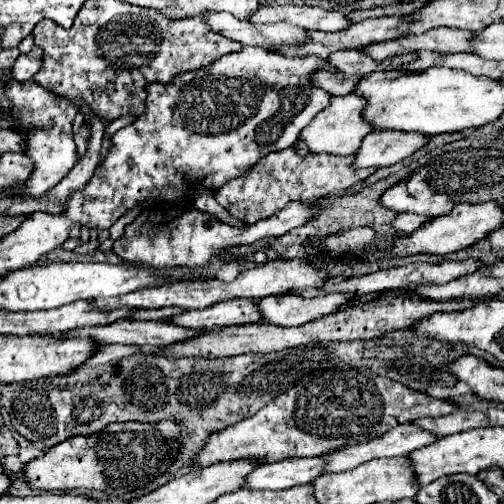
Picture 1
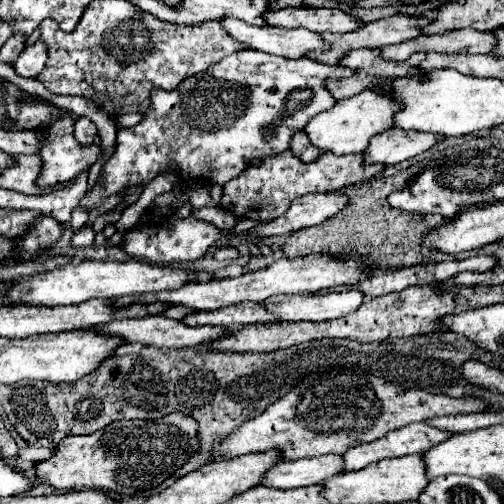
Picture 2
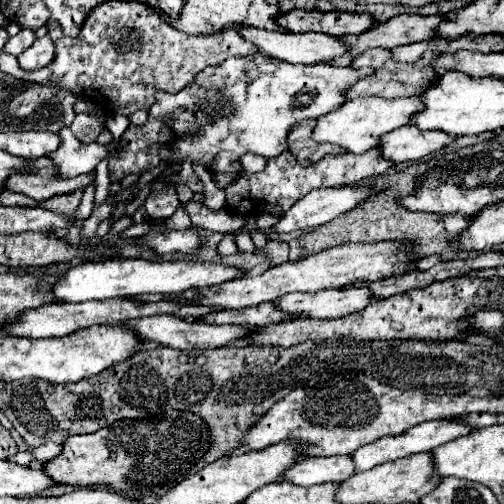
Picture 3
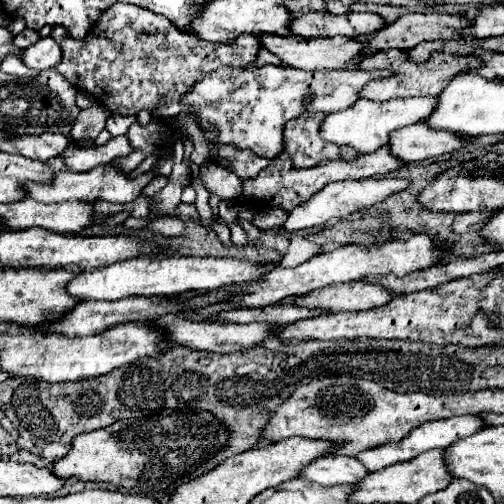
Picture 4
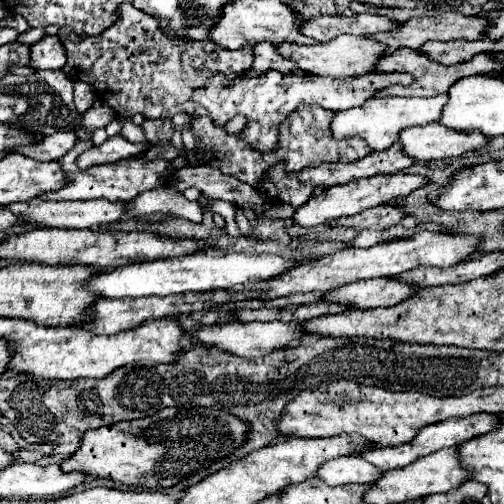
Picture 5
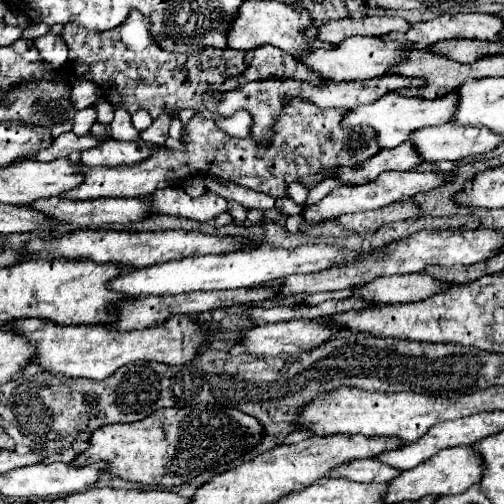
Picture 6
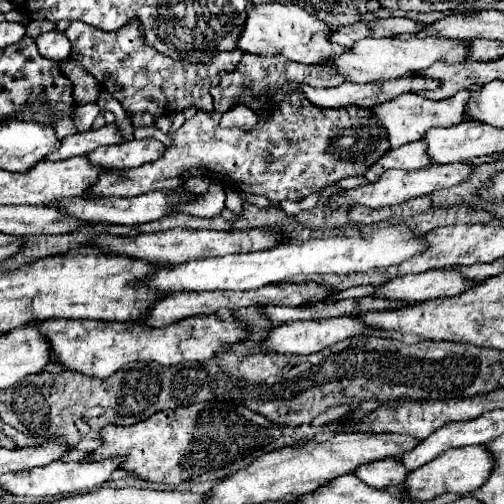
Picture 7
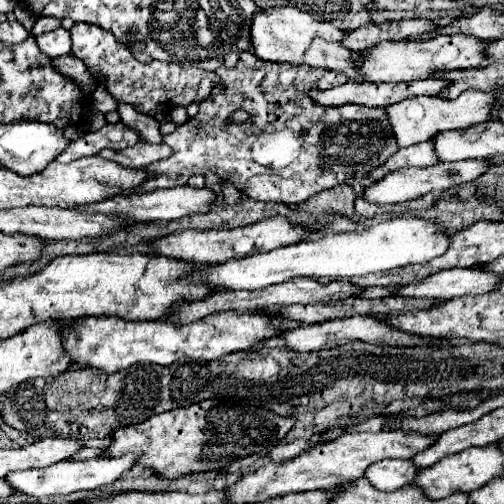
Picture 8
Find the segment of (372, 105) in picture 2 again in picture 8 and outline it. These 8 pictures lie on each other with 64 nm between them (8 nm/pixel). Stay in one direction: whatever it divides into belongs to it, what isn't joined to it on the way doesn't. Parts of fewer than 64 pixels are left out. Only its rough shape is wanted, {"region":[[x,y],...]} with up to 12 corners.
{"region":[[492,94],[388,106],[398,146],[492,120]]}

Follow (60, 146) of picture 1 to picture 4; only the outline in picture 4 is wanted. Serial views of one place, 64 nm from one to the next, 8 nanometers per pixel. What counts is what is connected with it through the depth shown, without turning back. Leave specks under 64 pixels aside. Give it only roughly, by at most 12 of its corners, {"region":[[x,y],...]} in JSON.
{"region":[[126,136],[112,144],[76,148],[62,154],[68,168],[88,172],[128,156],[132,146]]}

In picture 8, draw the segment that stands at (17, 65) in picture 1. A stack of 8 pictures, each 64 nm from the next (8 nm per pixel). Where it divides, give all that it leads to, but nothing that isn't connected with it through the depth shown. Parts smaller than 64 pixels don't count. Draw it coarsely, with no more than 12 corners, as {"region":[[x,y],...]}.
{"region":[[64,28],[36,36],[48,58],[70,54],[70,36]]}

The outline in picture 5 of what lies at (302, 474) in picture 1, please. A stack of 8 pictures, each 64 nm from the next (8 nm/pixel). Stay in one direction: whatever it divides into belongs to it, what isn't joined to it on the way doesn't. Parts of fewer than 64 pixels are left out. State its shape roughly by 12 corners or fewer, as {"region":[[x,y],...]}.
{"region":[[360,456],[336,458],[318,470],[332,486],[370,484],[384,472]]}

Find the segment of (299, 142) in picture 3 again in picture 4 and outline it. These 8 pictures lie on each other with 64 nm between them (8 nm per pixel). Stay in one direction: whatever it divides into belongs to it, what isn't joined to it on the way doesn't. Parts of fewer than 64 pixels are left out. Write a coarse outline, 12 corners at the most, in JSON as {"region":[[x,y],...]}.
{"region":[[304,114],[284,126],[284,152],[294,168],[354,160],[354,148],[326,142],[320,120]]}

